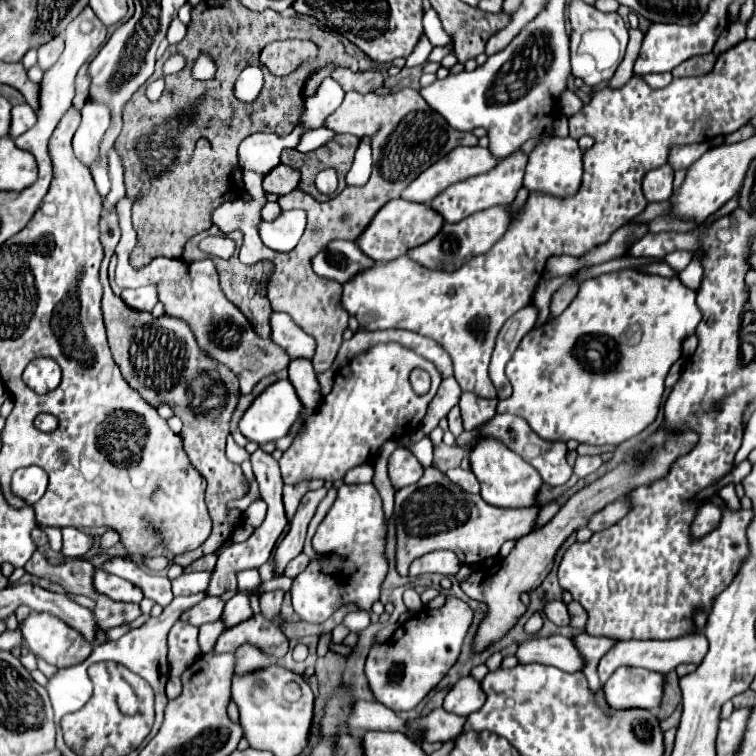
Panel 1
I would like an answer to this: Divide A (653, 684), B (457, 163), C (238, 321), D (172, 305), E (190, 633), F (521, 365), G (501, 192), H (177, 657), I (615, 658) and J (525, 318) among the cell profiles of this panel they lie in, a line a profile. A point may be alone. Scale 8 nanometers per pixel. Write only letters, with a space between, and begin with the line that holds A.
A
B
C D
E H
F
G
I
J

